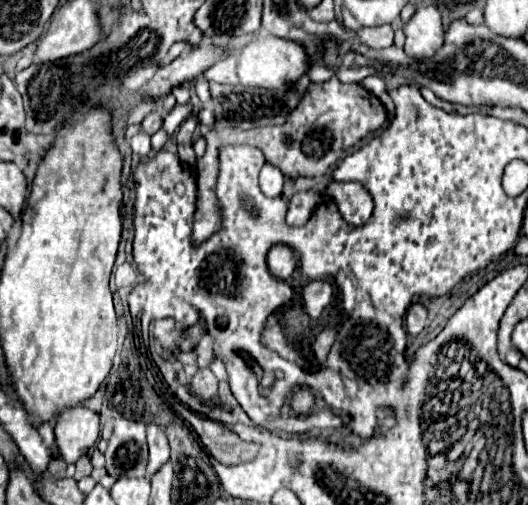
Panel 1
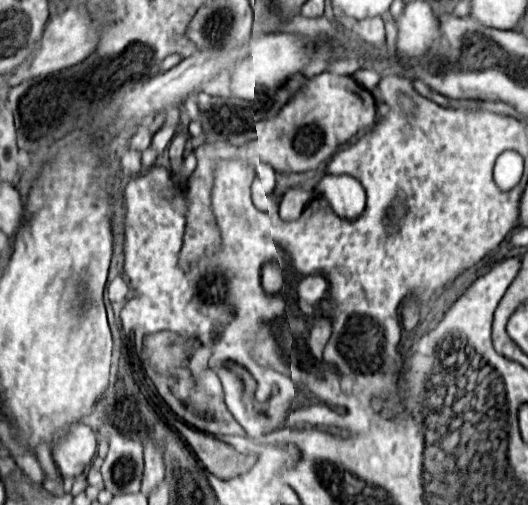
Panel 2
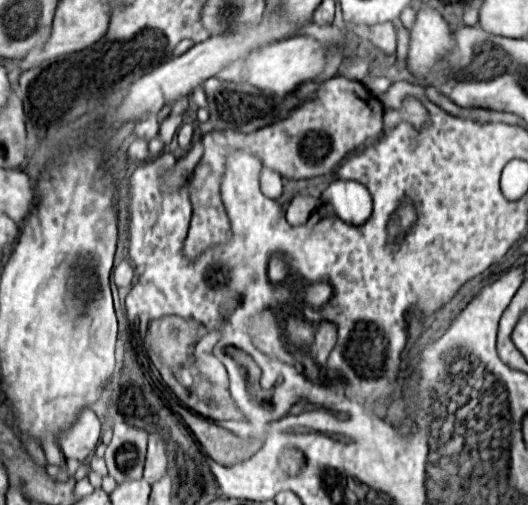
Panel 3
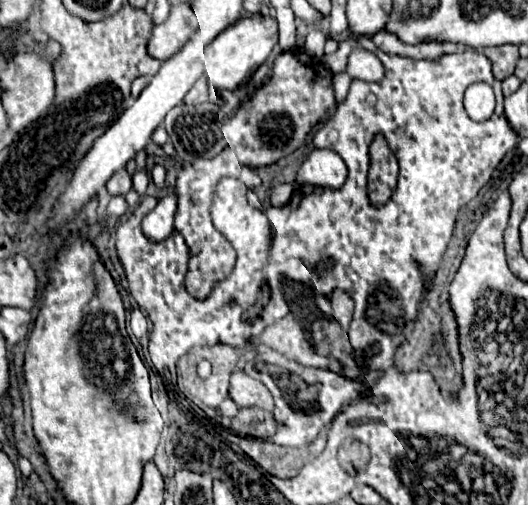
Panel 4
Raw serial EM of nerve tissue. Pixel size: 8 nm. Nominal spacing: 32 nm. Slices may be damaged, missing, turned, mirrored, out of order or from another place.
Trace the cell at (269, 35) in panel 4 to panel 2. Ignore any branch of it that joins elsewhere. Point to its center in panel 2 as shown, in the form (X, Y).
(270, 59)

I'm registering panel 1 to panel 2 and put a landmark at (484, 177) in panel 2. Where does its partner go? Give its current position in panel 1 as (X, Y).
(492, 185)

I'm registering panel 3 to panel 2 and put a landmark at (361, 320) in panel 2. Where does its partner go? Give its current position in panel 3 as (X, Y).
(366, 326)

